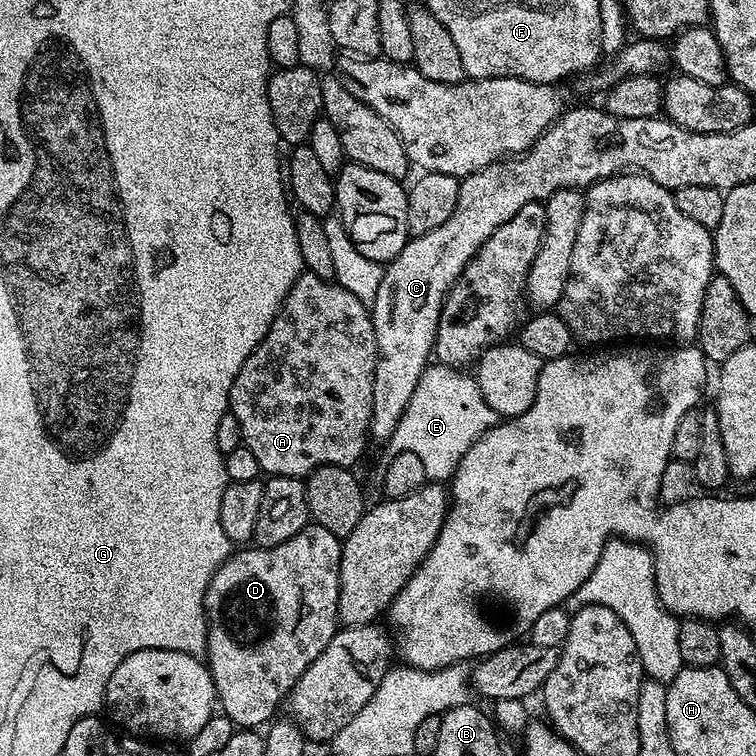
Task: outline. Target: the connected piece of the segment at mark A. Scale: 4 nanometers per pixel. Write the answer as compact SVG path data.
M307 270L301 272L299 278L294 282L290 294L284 299L280 313L274 318L268 333L264 335L264 341L252 351L250 358L246 358L242 370L238 370L238 378L234 378L234 386L230 386L228 395L228 407L234 414L234 418L238 418L240 423L240 439L243 447L250 449L254 453L254 458L258 458L261 473L268 476L307 478L316 468L327 464L337 464L343 468L356 466L360 455L364 452L364 447L370 444L368 427L372 421L374 374L376 373L377 359L376 331L369 305L365 301L359 300L355 294L346 290L341 284L318 278L318 274Z

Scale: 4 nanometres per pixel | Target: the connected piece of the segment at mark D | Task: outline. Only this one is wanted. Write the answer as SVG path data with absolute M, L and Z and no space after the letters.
M312 522L307 528L303 528L294 538L279 544L277 548L261 548L259 546L248 546L243 550L233 551L228 560L214 574L210 586L204 595L204 613L208 619L208 646L206 649L206 663L212 672L214 686L216 687L216 698L218 708L223 715L232 719L233 725L240 730L256 730L267 725L277 715L276 712L292 695L292 688L306 674L310 662L330 646L330 638L338 630L338 590L340 589L340 545L341 537L330 534L320 524Z

